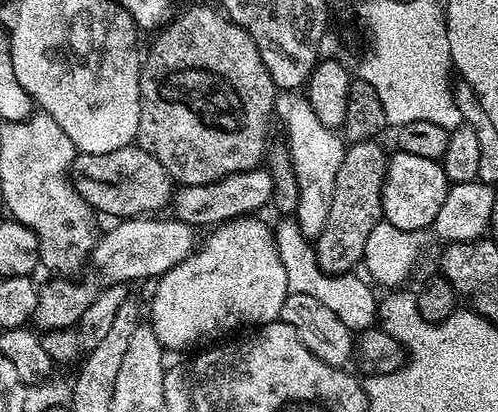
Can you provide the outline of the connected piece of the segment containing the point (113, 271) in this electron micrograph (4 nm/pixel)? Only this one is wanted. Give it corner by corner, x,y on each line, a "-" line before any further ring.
173,216
129,217
113,224
116,225
97,239
90,257
109,283
125,283
128,278
158,278
191,255
198,242
195,227

